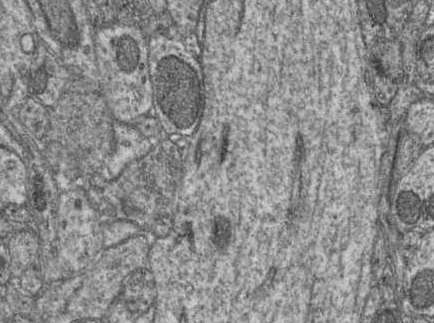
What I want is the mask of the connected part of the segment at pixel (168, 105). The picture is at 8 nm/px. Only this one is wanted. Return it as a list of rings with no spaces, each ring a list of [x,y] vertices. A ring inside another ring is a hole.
[[[163,34],[148,36],[148,48],[148,65],[153,95],[152,115],[158,119],[167,135],[191,137],[199,126],[204,110],[204,82],[200,61],[186,49],[182,41],[171,39]]]

